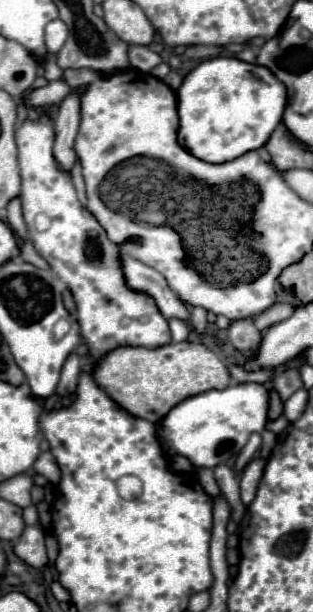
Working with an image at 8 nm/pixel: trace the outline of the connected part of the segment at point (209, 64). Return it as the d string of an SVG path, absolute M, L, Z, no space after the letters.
M234 57L202 61L184 77L178 89L178 143L202 161L232 161L266 145L282 121L284 107L286 89L266 67L250 65Z

